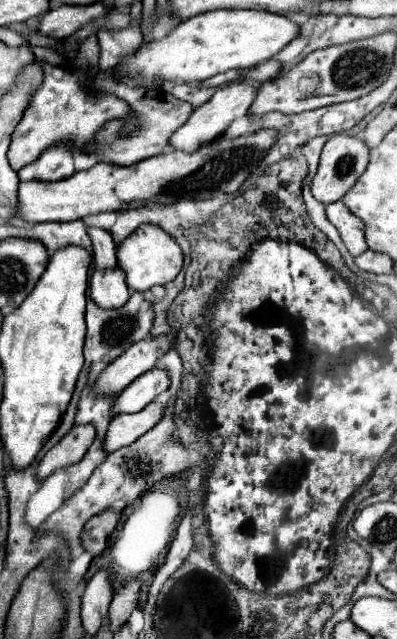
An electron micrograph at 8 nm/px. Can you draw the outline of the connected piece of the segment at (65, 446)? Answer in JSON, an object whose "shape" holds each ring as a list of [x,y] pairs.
{"shape":[[[73,425],[71,431],[53,449],[45,453],[37,467],[37,477],[45,479],[49,473],[81,461],[81,457],[91,447],[93,439],[95,439],[93,425]]]}

